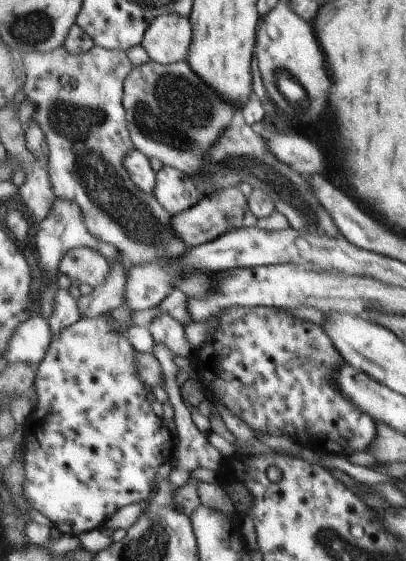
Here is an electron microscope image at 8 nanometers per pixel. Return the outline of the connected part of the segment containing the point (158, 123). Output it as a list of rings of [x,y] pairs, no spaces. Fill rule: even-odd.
[[[151,60],[136,66],[127,79],[124,103],[136,148],[145,151],[152,159],[158,157],[164,165],[185,171],[194,179],[205,176],[205,155],[213,150],[220,136],[231,127],[236,110],[239,109],[208,85],[187,61],[164,65]]]

